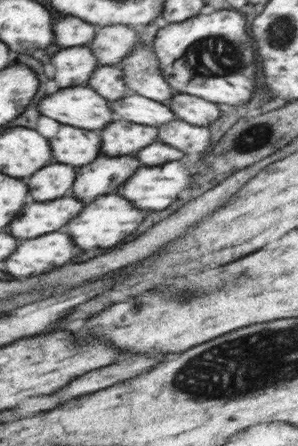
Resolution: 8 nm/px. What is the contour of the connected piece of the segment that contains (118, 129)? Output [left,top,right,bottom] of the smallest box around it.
[101,121,157,155]

